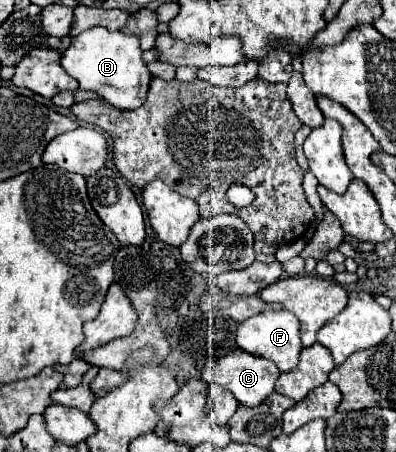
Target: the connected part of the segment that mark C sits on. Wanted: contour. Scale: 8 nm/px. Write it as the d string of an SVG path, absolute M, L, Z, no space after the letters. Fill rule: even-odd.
M234 350L230 354L214 360L212 364L208 364L204 368L202 376L204 376L204 380L208 384L220 384L226 390L230 390L240 404L244 404L244 406L258 406L260 402L264 402L274 392L274 382L278 380L280 370L276 368L274 362L270 362L266 358L260 358L260 356L242 352L242 350Z

